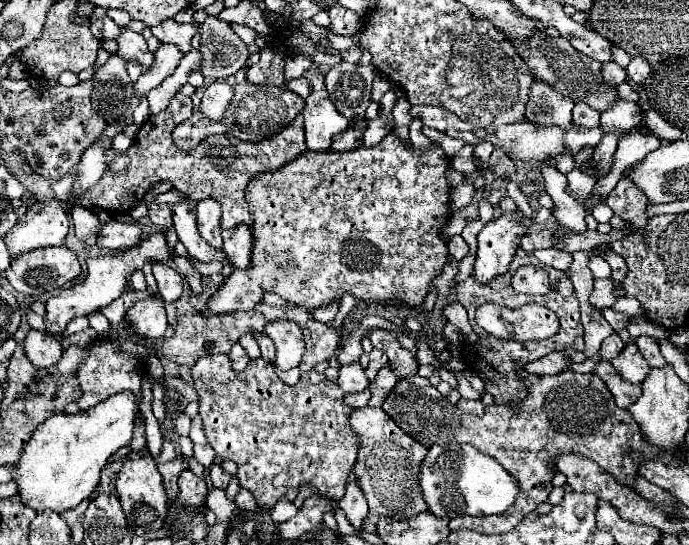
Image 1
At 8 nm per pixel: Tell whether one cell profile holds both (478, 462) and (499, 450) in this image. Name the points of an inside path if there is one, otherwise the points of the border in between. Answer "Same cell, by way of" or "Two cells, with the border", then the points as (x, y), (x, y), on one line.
Two cells, with the border (443, 446), (458, 443), (475, 447), (475, 449), (493, 458), (501, 467), (504, 467), (505, 471), (508, 471), (517, 479), (518, 485)

